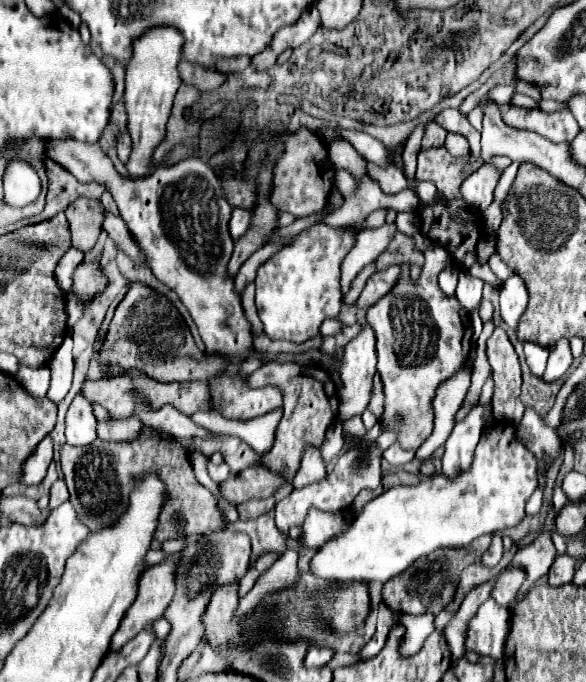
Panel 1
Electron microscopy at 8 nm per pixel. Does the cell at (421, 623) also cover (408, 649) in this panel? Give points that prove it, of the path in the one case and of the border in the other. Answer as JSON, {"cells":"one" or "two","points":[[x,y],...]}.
{"cells":"one","points":[[416,636]]}

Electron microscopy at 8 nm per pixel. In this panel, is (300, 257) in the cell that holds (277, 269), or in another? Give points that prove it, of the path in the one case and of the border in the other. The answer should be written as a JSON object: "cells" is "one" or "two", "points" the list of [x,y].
{"cells":"one","points":[[287,261]]}

